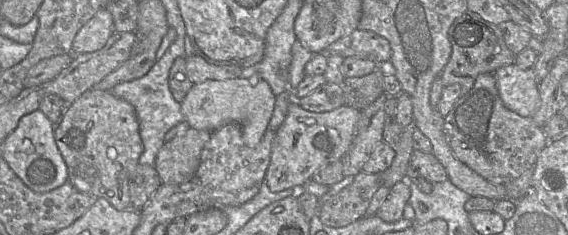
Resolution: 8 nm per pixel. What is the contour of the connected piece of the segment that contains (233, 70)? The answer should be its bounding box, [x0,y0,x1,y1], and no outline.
[186,55,243,84]

